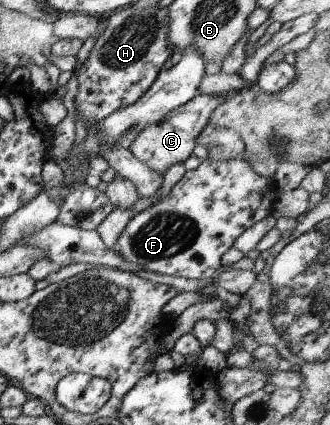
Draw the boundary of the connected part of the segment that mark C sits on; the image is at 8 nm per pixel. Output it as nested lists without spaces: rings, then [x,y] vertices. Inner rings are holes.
[[[198,94],[194,96],[190,101],[167,112],[161,118],[162,121],[158,121],[156,125],[144,127],[142,132],[136,135],[136,139],[132,141],[128,150],[136,159],[140,159],[148,169],[152,169],[154,173],[164,174],[170,165],[183,163],[188,159],[196,145],[197,135],[208,125],[206,122],[210,113],[224,100],[224,97],[216,97],[216,95]]]

